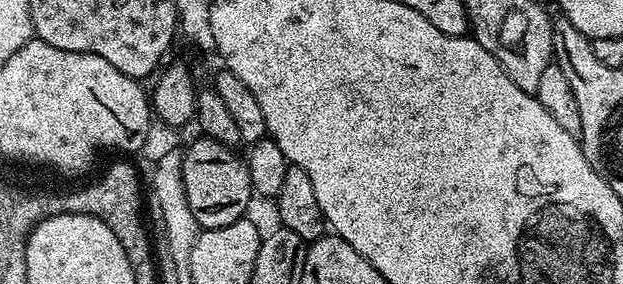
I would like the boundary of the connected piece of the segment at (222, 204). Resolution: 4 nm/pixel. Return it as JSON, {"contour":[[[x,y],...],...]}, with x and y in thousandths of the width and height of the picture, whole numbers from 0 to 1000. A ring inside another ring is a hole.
{"contour":[[[319,489],[294,525],[292,641],[299,655],[299,711],[305,711],[305,743],[318,768],[323,806],[369,796],[369,782],[396,750],[392,743],[398,715],[408,704],[398,581],[384,532],[347,493]]]}

